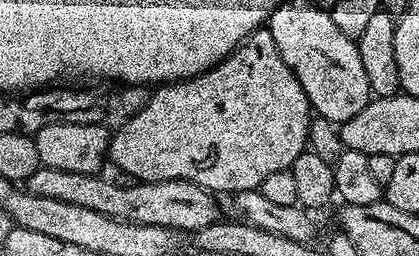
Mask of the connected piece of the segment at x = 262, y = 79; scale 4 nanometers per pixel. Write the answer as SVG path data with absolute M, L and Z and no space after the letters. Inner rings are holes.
M268 28L250 34L219 65L183 82L162 84L152 93L151 100L128 115L109 139L108 161L130 174L130 179L138 182L187 180L218 195L232 196L241 190L260 188L271 172L290 169L293 161L306 153L311 121L307 92L295 80L295 72L283 64L283 56L275 48L275 36L271 36Z

